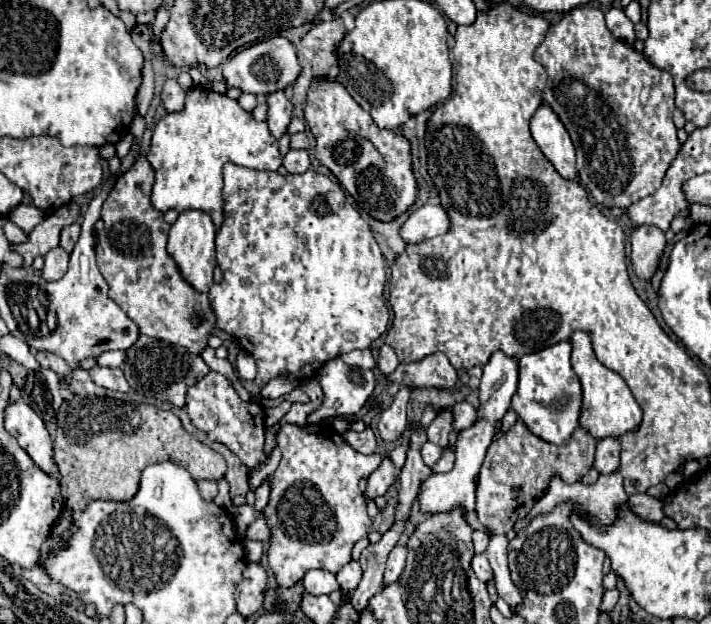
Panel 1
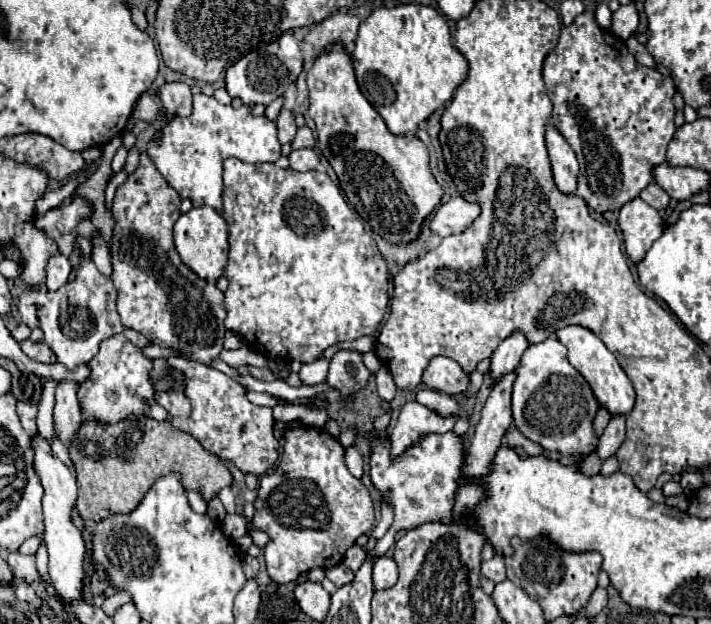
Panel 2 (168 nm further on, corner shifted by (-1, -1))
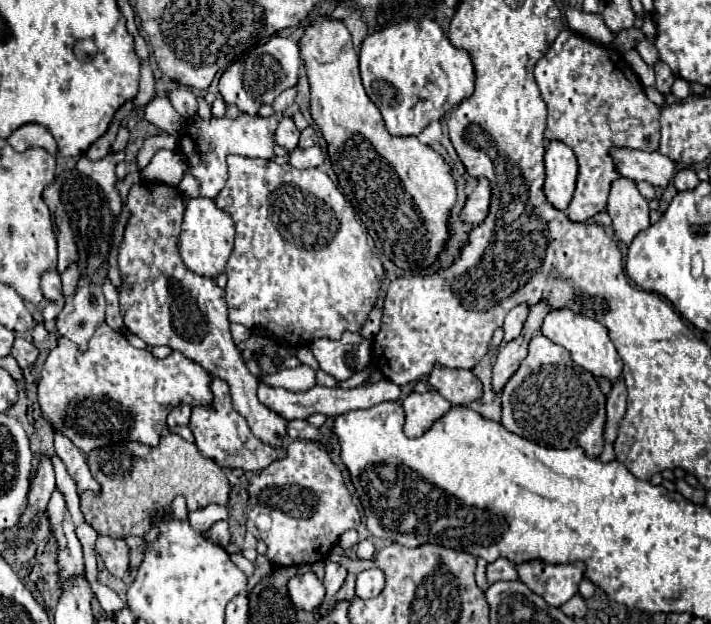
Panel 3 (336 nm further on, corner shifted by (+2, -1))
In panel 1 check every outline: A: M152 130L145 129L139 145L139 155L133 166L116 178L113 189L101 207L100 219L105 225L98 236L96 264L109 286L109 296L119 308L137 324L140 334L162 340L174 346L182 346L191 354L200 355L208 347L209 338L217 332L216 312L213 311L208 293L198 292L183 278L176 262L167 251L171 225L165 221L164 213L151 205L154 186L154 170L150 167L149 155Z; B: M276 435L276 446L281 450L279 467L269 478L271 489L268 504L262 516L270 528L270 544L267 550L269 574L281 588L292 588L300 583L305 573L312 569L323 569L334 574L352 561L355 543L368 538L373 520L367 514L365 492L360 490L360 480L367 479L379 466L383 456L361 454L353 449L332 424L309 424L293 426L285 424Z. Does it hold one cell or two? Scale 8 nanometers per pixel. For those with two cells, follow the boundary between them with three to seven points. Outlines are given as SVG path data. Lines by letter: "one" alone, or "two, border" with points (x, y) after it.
A: one
B: one

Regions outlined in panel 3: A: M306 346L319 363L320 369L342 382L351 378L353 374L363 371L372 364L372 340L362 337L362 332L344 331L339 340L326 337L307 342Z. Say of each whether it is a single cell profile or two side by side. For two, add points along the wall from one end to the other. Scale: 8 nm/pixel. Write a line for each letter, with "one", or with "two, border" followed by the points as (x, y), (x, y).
A: one

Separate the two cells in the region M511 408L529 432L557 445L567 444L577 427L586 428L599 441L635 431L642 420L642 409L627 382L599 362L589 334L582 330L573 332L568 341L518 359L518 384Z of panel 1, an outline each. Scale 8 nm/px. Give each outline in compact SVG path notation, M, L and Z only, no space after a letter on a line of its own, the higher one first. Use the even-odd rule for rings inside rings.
M576 330L569 338L571 343L571 365L581 381L582 407L578 420L580 428L586 428L596 441L609 436L620 438L625 433L635 431L642 420L642 409L636 402L631 389L621 374L606 368L595 355L591 338L587 332Z
M563 341L518 359L518 384L512 396L511 408L529 432L550 444L567 444L579 427L582 387L577 374L573 372L571 351L571 343Z

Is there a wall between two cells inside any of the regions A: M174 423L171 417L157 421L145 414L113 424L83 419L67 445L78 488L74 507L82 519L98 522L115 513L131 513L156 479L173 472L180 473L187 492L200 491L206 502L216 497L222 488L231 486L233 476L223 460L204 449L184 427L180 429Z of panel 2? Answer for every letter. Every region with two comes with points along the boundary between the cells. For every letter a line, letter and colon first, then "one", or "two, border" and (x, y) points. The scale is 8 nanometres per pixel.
A: one

